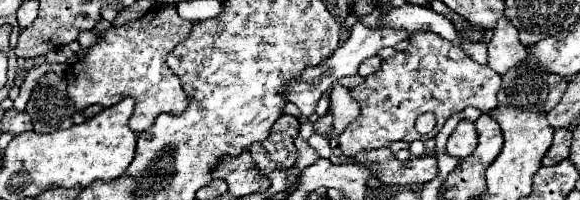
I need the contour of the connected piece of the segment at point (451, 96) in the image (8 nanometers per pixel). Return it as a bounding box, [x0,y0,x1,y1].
[339,31,501,157]

